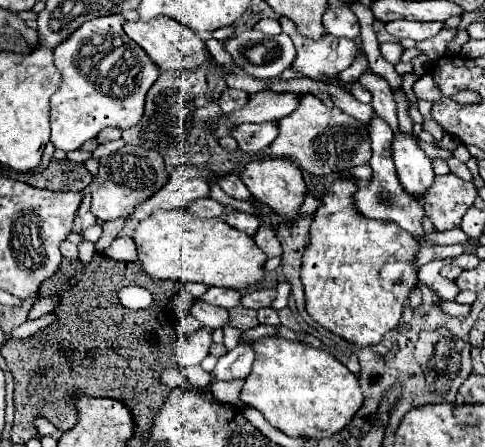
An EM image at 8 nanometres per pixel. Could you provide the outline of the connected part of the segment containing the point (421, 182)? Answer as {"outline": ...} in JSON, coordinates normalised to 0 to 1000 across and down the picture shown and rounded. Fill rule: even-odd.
{"outline":[[[810,300],[810,362],[831,421],[852,438],[872,443],[897,389],[889,376],[889,358],[864,327],[864,309],[856,300]]]}

